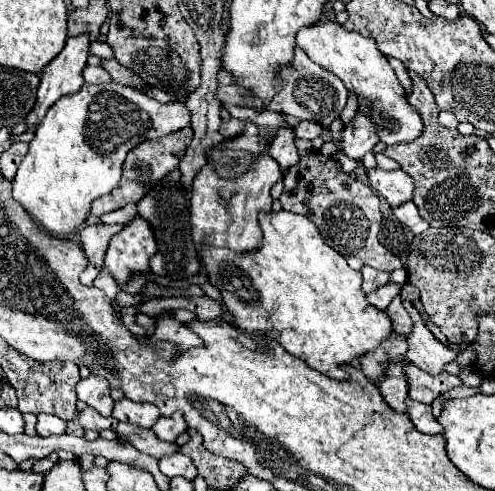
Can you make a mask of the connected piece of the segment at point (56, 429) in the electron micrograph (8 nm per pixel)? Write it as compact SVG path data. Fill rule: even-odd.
M40 413L38 415L38 435L42 437L48 437L48 435L64 435L66 433L66 421L56 417L56 415L46 415L46 413Z

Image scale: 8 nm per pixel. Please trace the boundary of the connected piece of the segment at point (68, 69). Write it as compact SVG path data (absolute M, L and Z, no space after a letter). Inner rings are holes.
M84 35L68 37L64 49L44 67L40 75L40 87L36 93L34 109L26 115L28 131L36 131L46 111L64 95L80 91L84 85L82 69L86 67L88 57L88 39Z

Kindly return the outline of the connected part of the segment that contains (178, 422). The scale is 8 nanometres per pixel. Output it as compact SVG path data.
M176 411L172 417L160 417L158 421L156 421L156 425L152 427L152 431L160 437L160 439L164 439L164 441L176 441L176 437L180 435L180 433L184 433L188 429L188 425L186 425L186 421L184 421L184 415L182 415L182 411Z

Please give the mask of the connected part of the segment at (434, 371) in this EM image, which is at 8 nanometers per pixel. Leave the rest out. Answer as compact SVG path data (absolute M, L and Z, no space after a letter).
M404 303L406 311L410 313L412 321L414 321L414 329L408 337L408 353L406 359L410 363L414 363L416 367L420 367L422 371L430 373L430 375L438 375L444 371L444 367L452 361L456 361L458 353L444 347L432 333L430 329L424 325L418 309L412 303Z

